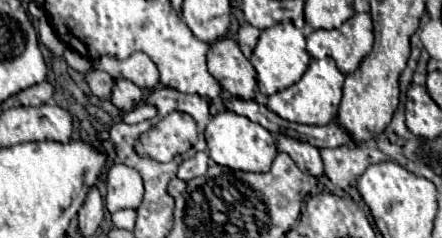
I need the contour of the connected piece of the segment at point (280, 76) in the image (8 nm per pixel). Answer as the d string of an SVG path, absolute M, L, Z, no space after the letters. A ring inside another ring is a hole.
M291 21L277 23L275 27L263 29L259 43L257 43L257 47L253 49L253 55L251 55L251 63L257 71L259 93L269 97L277 91L283 91L285 87L291 87L293 83L297 83L297 79L301 79L309 61L311 61L311 57L305 49L305 37Z

